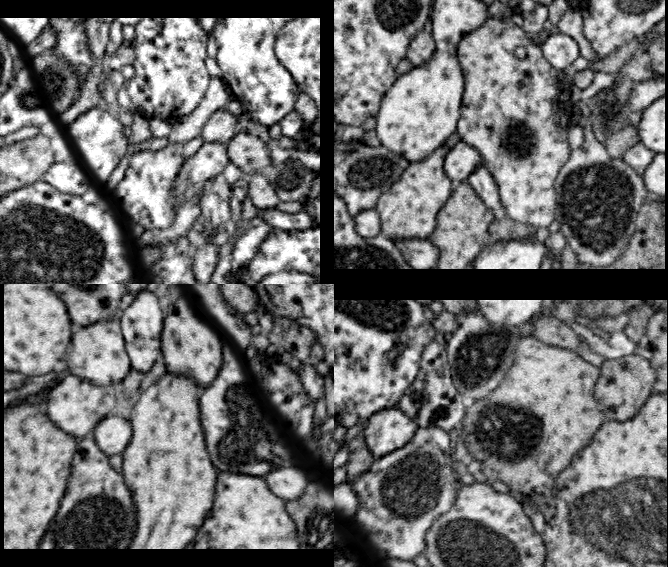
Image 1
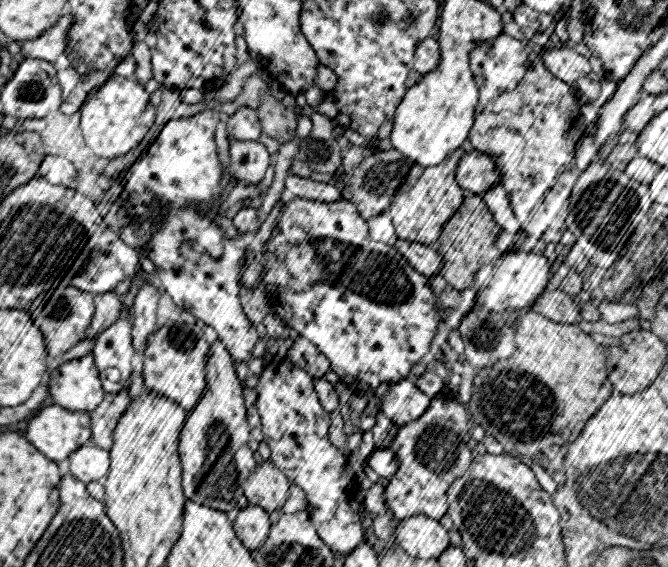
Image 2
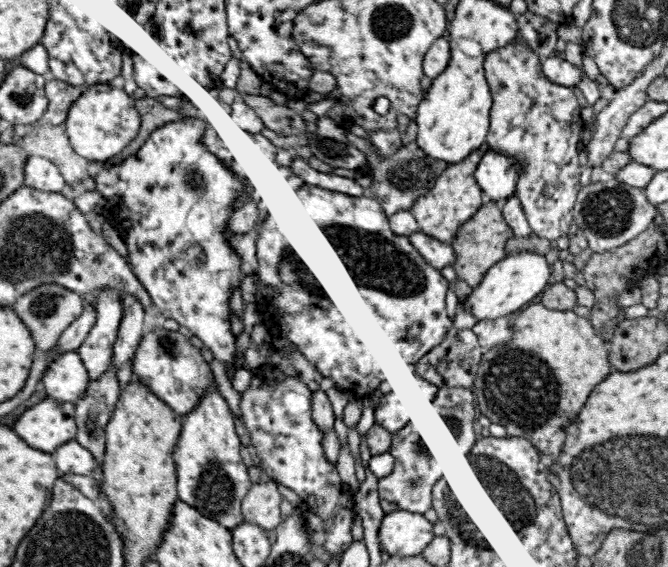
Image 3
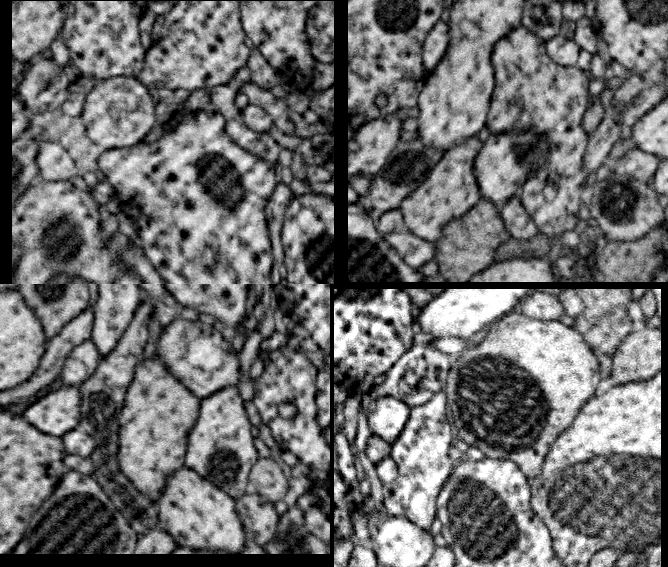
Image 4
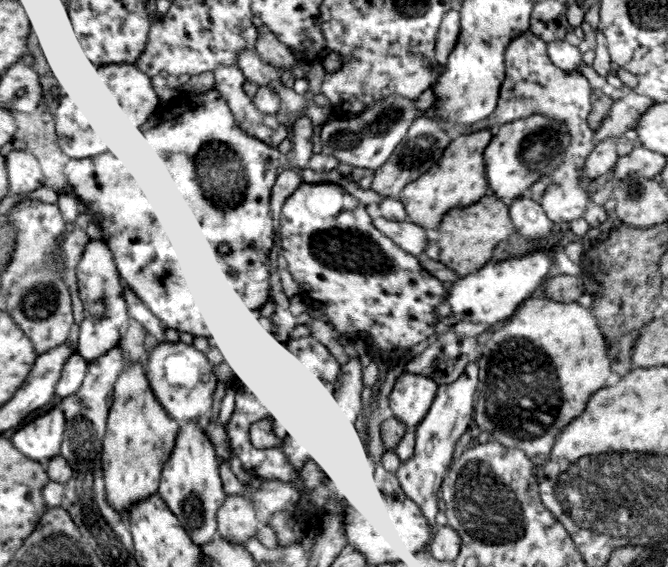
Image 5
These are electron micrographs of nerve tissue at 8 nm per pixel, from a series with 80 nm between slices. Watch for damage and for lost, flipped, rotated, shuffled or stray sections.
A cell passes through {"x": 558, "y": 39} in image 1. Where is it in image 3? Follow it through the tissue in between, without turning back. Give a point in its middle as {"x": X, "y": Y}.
{"x": 559, "y": 73}

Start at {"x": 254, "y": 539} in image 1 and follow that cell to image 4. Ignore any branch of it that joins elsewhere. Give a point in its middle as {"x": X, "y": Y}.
{"x": 198, "y": 515}

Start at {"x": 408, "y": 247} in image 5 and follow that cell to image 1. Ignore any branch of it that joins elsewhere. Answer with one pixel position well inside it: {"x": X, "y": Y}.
{"x": 422, "y": 256}

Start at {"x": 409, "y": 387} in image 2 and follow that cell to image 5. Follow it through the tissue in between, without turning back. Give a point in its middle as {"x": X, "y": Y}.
{"x": 410, "y": 397}

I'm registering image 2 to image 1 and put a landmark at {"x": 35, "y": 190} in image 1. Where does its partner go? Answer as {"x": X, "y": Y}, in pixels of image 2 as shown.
{"x": 35, "y": 183}

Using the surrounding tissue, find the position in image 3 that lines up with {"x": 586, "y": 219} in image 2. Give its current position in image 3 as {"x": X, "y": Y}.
{"x": 590, "y": 216}

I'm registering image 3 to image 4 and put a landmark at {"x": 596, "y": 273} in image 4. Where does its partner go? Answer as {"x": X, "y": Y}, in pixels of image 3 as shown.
{"x": 581, "y": 272}

